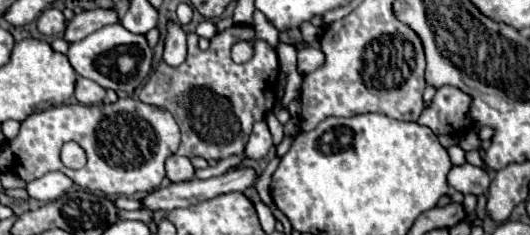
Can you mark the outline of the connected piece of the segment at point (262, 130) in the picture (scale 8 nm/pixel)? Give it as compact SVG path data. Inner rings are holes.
M261 119L253 127L253 133L251 133L251 137L247 141L247 147L245 147L245 155L251 157L251 159L261 159L261 157L267 155L267 151L269 151L271 145L273 145L273 137L269 133L267 121Z

